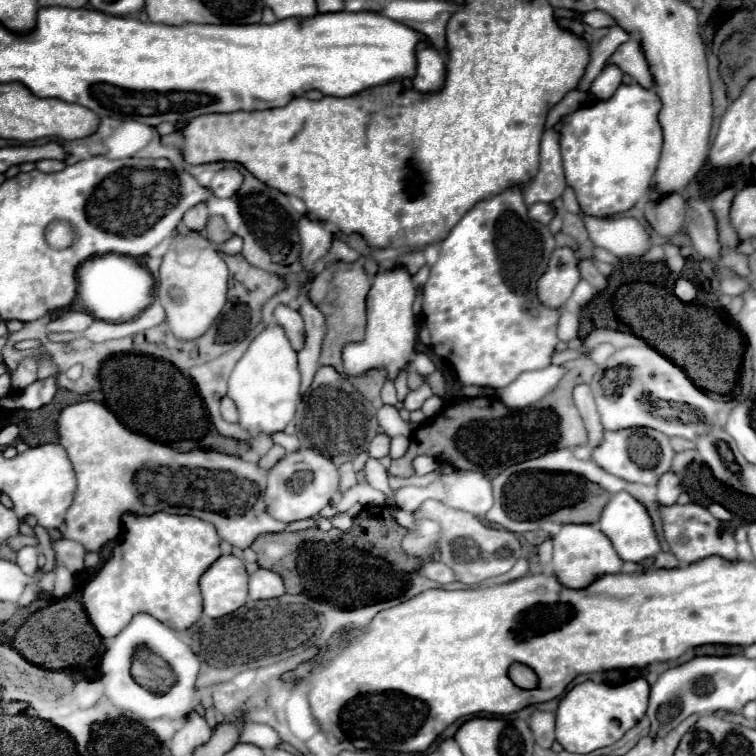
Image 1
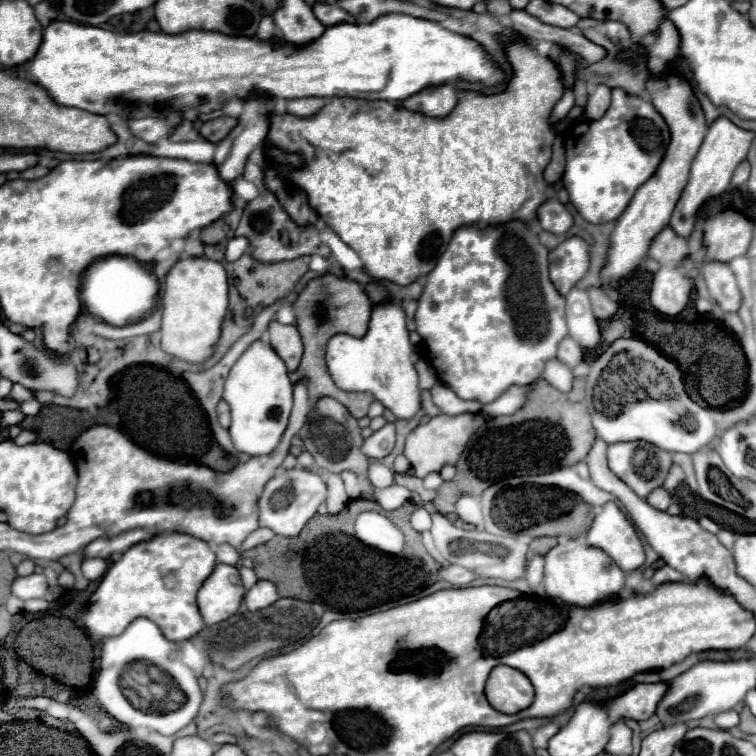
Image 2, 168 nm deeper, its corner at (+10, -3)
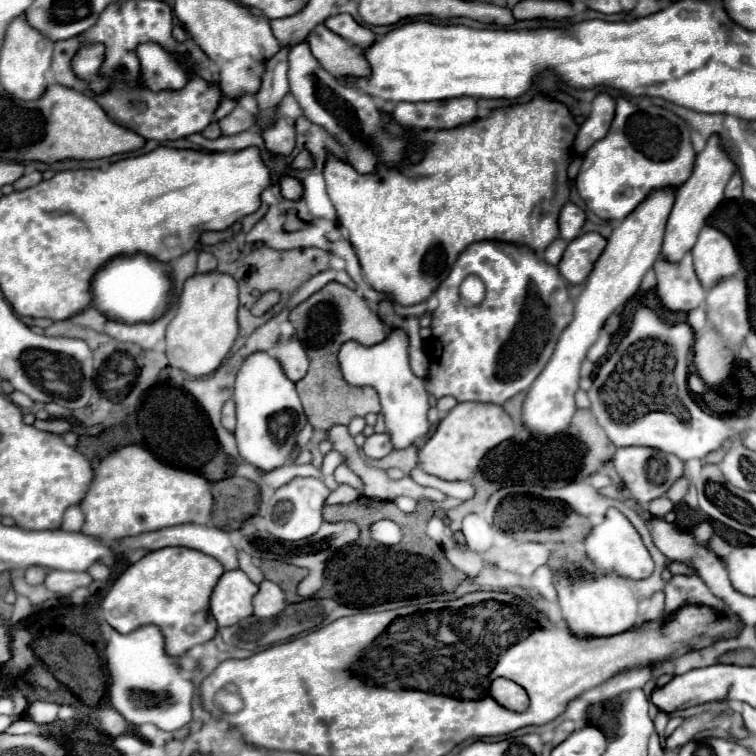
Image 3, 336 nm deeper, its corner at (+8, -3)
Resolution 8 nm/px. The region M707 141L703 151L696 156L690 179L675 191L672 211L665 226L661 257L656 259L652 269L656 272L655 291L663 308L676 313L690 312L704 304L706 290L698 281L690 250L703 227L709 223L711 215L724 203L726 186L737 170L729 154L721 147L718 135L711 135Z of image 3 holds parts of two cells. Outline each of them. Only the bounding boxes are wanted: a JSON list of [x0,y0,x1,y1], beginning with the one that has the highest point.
[[660,135,737,263],[652,253,706,313]]

